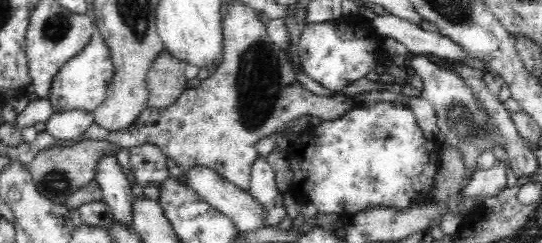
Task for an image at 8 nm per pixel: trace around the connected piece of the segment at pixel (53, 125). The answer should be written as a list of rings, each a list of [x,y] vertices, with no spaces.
[[[71,110],[71,112],[53,113],[45,122],[44,131],[56,141],[79,140],[91,124],[94,124],[92,113]]]

